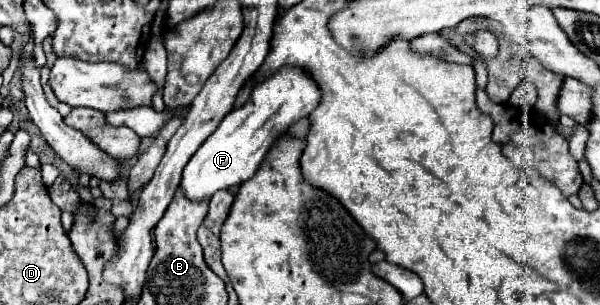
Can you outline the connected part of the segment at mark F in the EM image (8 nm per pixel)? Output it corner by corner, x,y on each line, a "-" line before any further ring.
282,67
274,77
256,85
252,89
254,99
250,99
240,109
230,111
218,129
200,145
200,149
186,163
180,179
180,189
190,201
208,201
216,191
230,189
248,181
260,163
264,161
270,147
282,137
290,125
308,117
308,113
318,105
320,91
306,73
298,67

